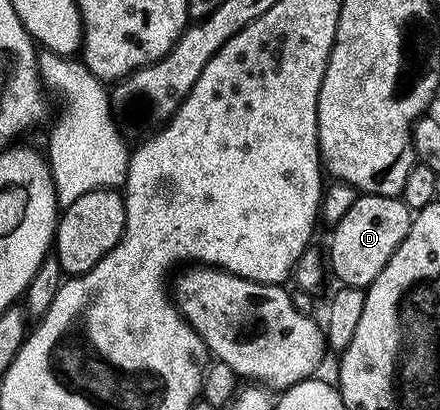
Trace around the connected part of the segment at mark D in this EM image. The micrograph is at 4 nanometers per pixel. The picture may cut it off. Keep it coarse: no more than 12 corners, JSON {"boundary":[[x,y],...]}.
{"boundary":[[360,195],[334,225],[339,284],[364,290],[405,242],[413,212]]}

